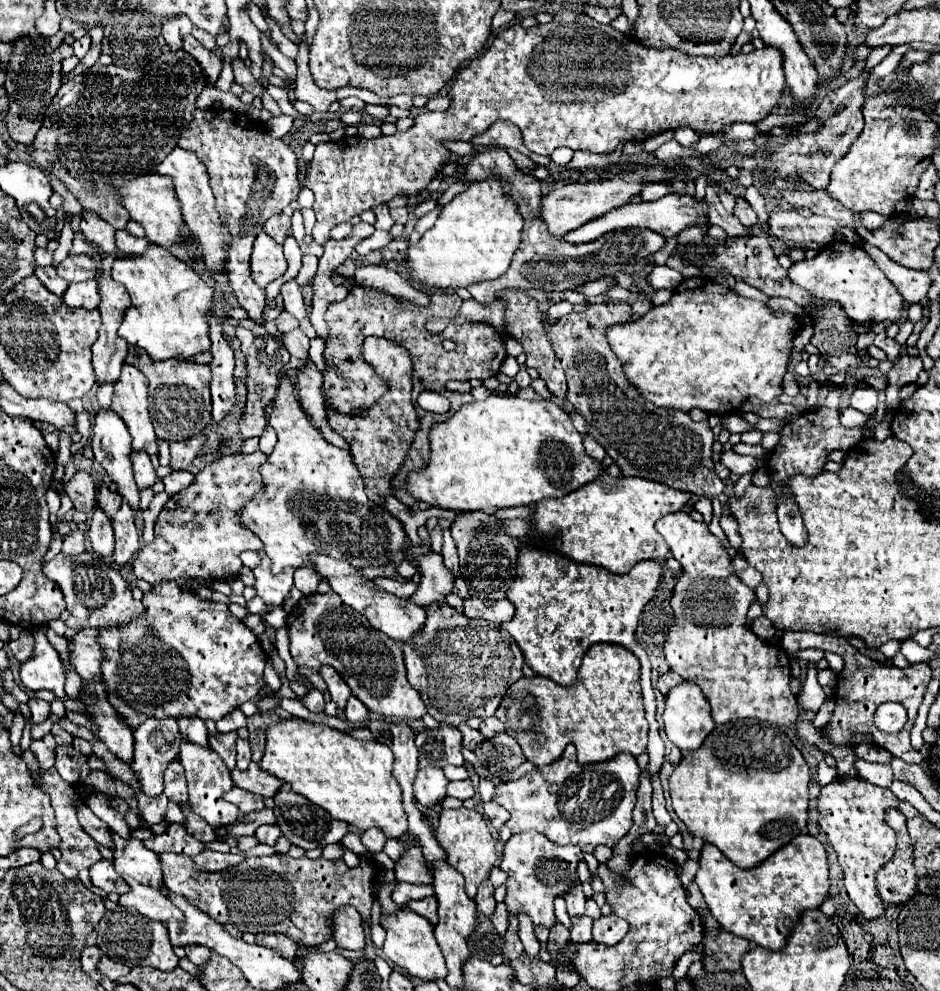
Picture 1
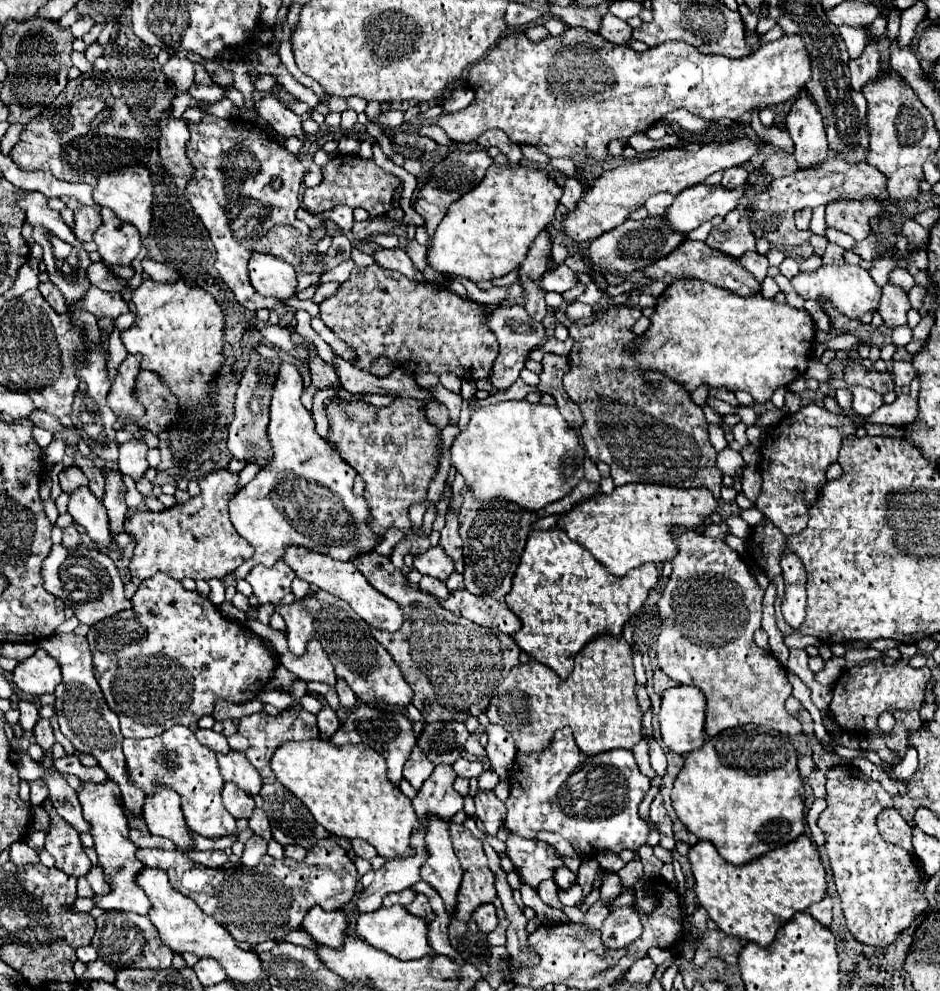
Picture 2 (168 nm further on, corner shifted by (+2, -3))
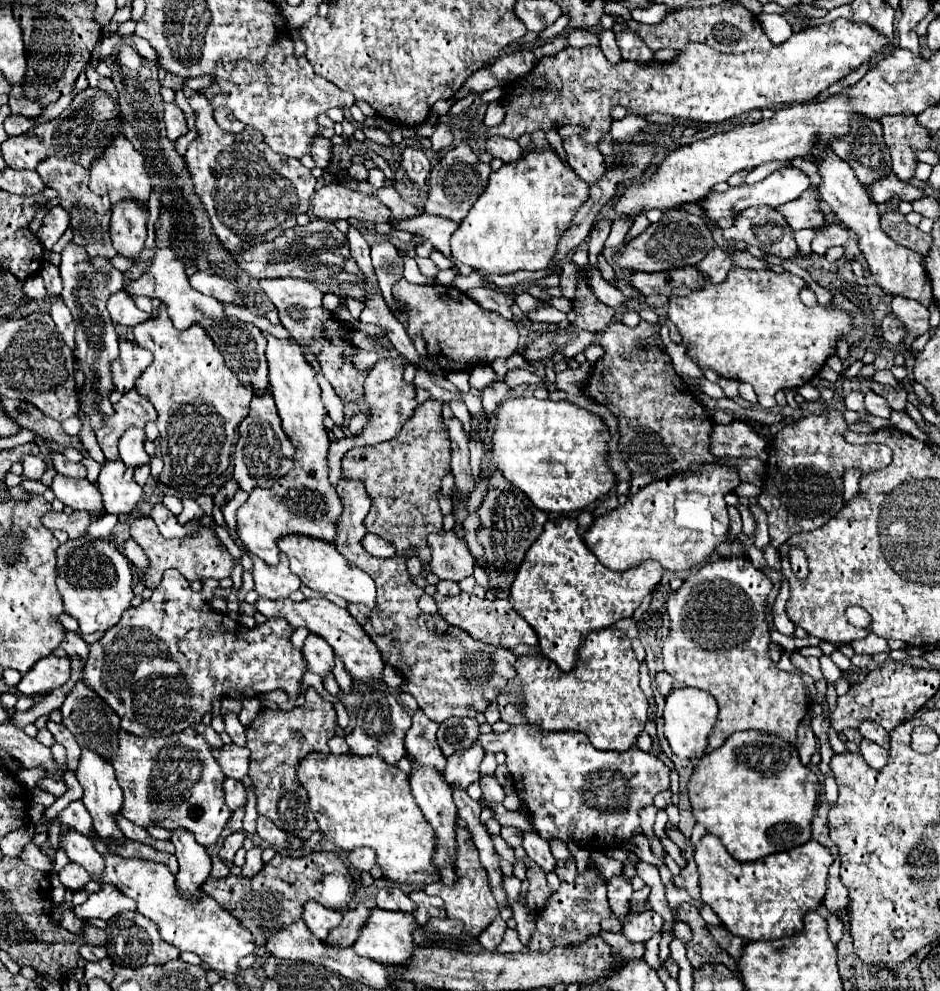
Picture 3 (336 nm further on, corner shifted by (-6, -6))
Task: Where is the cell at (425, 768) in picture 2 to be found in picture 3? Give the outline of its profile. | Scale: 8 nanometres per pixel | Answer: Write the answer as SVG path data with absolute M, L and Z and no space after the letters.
M417 709L411 719L413 719L413 725L405 735L405 749L409 757L417 765L427 765L443 771L447 759L435 741L435 731L439 725L433 723L421 709Z

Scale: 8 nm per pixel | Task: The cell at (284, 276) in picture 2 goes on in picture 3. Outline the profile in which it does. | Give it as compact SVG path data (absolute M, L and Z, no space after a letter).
M287 277L287 279L261 279L259 285L265 291L265 295L273 301L273 305L279 313L281 325L291 333L291 337L299 345L305 345L315 355L323 377L331 383L331 387L343 399L343 403L353 401L359 405L359 411L351 417L349 431L353 435L361 433L361 429L365 429L365 425L371 417L371 407L363 399L363 385L365 385L367 375L363 375L353 365L353 355L357 353L357 347L353 345L353 339L347 339L351 335L349 325L339 321L335 317L335 313L331 313L323 307L323 293L317 287L313 287L309 281L291 279L291 277Z

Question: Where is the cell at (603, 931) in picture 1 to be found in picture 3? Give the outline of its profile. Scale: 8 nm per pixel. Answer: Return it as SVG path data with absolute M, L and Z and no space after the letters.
M643 911L643 913L633 913L629 917L629 923L623 925L623 935L629 941L649 941L655 933L663 931L663 917L657 915L655 911Z

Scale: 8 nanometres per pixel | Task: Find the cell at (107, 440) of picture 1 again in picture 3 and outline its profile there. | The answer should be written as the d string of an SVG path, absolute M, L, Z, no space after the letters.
M69 243L63 251L63 261L59 265L61 277L63 277L63 293L61 299L71 309L71 315L77 325L77 359L81 365L81 371L87 375L87 385L81 391L81 409L91 421L93 429L99 429L103 425L103 417L113 415L113 405L107 401L109 393L113 389L111 383L111 363L117 359L119 343L117 343L117 331L115 325L105 309L109 295L123 289L123 273L117 271L107 259L89 259L85 253L85 247L79 247L75 243Z

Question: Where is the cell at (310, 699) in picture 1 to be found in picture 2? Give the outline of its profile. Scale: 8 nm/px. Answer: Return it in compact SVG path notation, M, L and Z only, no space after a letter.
M323 706L321 712L317 714L317 726L319 726L321 732L325 732L327 736L331 736L339 728L339 720L337 720L335 710L331 710L329 706Z

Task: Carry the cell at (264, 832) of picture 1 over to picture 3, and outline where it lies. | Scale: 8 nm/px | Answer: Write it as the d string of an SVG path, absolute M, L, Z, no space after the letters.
M253 847L251 851L247 851L247 855L245 855L245 865L243 865L243 869L241 869L241 875L243 875L243 877L253 877L253 875L257 875L257 873L261 871L261 867L263 867L261 853L263 853L261 847Z

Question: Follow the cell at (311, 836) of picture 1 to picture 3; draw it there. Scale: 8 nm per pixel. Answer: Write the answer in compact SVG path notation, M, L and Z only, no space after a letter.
M313 687L307 689L303 705L305 707L295 707L291 711L261 709L255 721L247 727L247 749L251 751L249 777L257 793L257 813L273 821L279 829L309 839L319 825L309 809L307 793L297 781L297 765L307 753L329 753L327 741L335 735L337 713Z

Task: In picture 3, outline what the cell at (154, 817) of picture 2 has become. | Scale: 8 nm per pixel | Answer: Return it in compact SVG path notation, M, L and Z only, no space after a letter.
M185 829L171 831L171 843L175 845L175 857L179 861L179 873L175 875L175 885L181 897L195 901L203 897L203 883L211 871L211 857L205 847L201 847L193 833Z

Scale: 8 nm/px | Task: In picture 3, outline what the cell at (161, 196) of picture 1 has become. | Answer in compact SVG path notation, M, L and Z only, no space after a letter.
M115 133L111 145L105 147L105 153L97 157L91 165L91 191L97 195L109 195L111 203L123 201L123 199L137 199L137 201L149 201L149 191L151 191L151 179L143 167L143 157L133 149L131 141L125 139L123 133Z

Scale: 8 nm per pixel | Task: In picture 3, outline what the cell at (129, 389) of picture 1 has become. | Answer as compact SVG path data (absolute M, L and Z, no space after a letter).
M119 337L119 357L111 364L113 383L115 389L109 396L109 401L115 404L121 397L133 389L137 375L145 371L145 367L151 365L153 355L147 349L137 347L133 341Z

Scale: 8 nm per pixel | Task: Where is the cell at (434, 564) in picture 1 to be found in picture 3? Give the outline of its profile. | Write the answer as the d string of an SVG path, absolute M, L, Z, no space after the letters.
M441 531L441 535L431 533L427 537L431 547L431 569L439 579L461 581L473 575L473 557L467 543L453 531Z

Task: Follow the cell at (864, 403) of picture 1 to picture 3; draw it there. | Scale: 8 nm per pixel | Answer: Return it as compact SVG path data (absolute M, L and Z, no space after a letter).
M869 391L869 393L865 395L865 407L869 409L871 415L883 417L883 419L889 419L889 415L891 415L891 411L893 411L893 409L889 409L889 403L887 403L883 397L875 395L873 391Z

